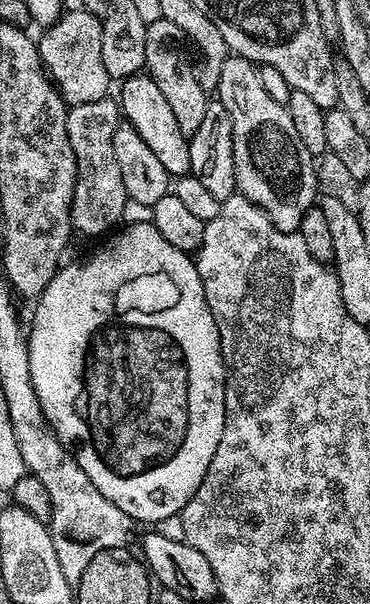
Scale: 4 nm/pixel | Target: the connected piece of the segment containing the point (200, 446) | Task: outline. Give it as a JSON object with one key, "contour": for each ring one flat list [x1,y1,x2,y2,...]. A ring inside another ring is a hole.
{"contour":[[151,221,125,224,108,239,93,257,88,257,77,265,65,264,57,269,54,279,50,279,46,291,42,291,35,302,36,314,32,317,32,329,30,325,30,332,27,334,30,375,34,391,38,395,38,403,48,421,48,428,76,458,78,467,86,471,90,483,94,483,94,487,102,491,102,495,106,495,106,499,110,499,110,503,114,503,114,507,121,509,133,522,155,523,167,517,175,517,183,511,194,491,198,491,206,475,206,467,210,467,210,459,214,459,214,451,218,451,218,439,222,439,224,426,226,366,224,356,220,353,218,327,206,303,195,260,189,254,178,251,178,247,166,243,166,239,162,239,162,231,158,231,158,227]]}

